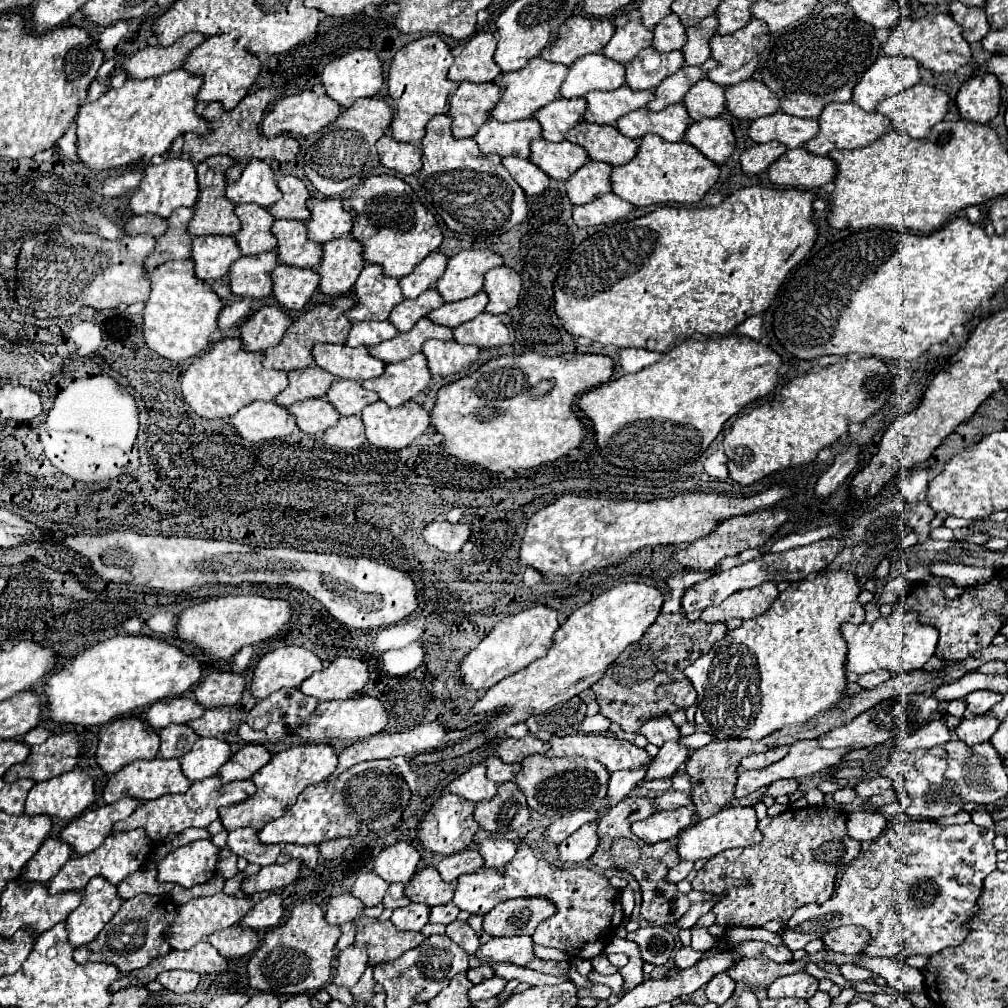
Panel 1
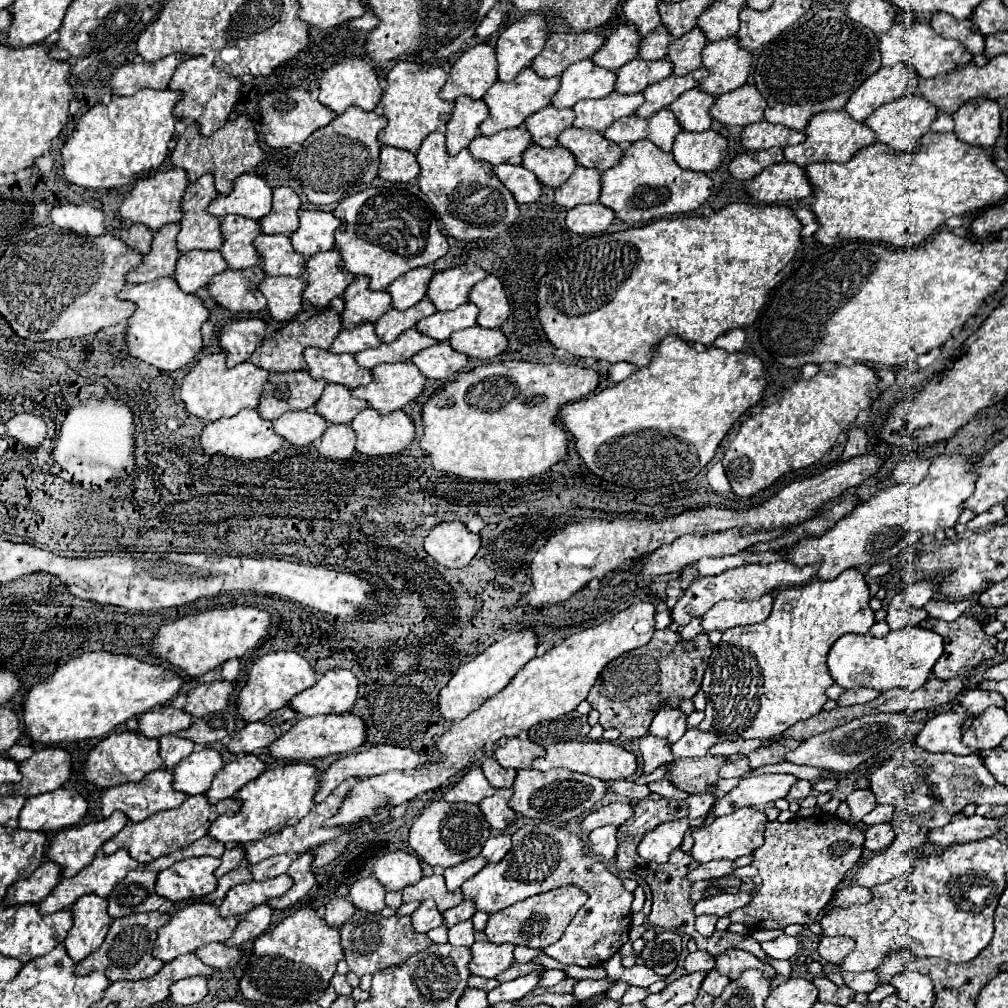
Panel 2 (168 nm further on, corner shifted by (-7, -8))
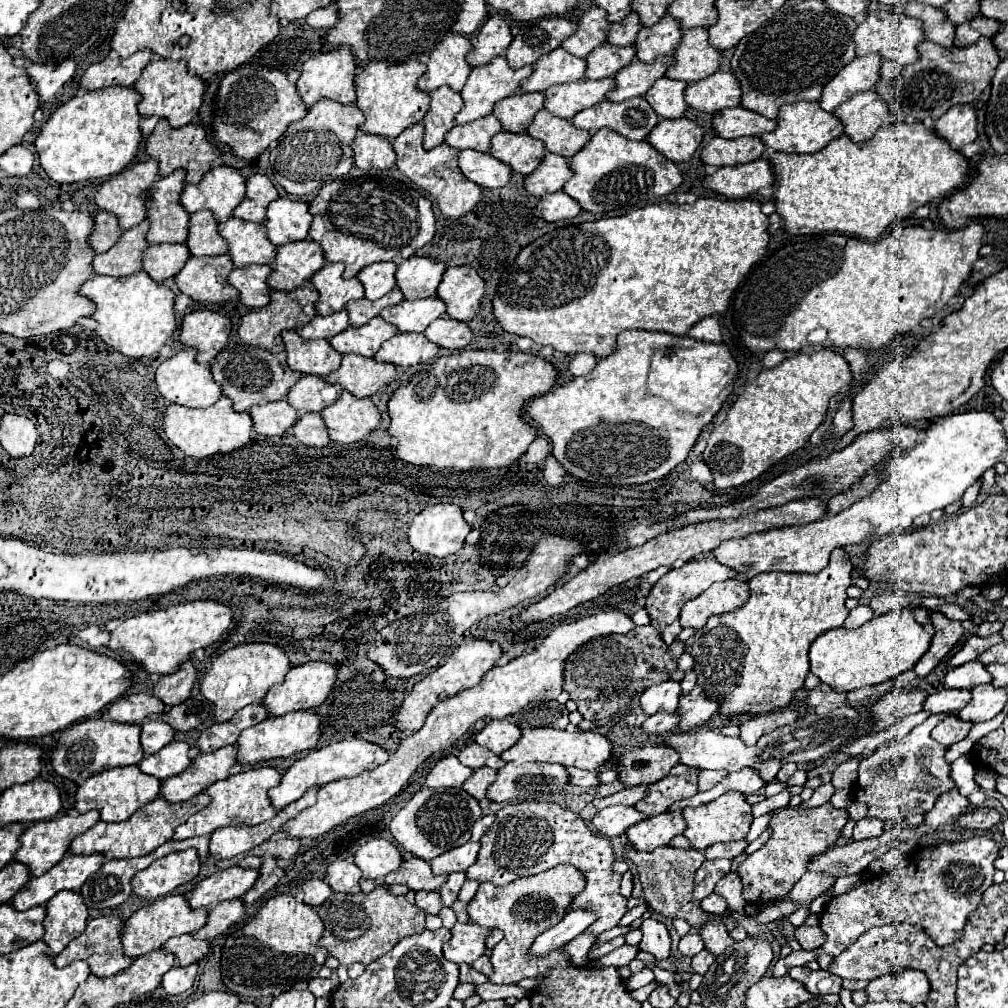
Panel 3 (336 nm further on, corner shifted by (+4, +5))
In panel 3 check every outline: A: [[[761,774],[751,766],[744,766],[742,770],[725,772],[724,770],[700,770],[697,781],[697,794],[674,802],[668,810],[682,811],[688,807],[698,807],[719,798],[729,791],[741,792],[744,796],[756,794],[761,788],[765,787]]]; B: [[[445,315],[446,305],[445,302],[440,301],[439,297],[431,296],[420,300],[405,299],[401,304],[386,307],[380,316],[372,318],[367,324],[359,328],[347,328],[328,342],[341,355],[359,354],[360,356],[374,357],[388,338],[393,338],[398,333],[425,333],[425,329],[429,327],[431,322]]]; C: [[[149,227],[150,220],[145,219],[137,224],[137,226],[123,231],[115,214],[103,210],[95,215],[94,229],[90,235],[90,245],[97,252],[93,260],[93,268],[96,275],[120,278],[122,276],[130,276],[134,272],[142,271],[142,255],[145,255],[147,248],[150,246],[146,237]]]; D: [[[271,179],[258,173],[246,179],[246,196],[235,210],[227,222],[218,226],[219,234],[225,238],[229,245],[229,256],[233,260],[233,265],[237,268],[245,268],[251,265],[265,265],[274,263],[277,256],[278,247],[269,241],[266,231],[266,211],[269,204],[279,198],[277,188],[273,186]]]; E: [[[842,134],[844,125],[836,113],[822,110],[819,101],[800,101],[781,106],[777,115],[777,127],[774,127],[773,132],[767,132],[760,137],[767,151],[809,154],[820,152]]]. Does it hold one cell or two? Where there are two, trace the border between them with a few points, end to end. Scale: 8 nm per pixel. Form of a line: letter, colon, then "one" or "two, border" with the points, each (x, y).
A: two, border (727, 773), (709, 789), (698, 791)
B: two, border (380, 317), (392, 324), (399, 332)
C: two, border (124, 231), (112, 246), (97, 253)
D: two, border (232, 217), (248, 221), (263, 223)
E: one

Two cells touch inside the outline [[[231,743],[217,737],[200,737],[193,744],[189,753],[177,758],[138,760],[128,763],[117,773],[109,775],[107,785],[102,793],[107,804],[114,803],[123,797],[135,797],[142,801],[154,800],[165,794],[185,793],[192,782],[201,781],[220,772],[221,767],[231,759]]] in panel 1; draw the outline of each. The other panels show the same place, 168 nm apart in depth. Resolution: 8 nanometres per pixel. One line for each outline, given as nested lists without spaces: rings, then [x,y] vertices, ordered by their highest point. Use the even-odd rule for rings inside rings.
[[[200,737],[189,753],[180,757],[183,773],[191,782],[201,781],[220,772],[231,759],[231,743],[217,737]]]
[[[157,756],[150,760],[132,761],[117,773],[109,775],[102,795],[107,804],[119,801],[123,797],[135,797],[142,802],[157,799],[165,794],[185,793],[191,785],[192,782],[183,773],[180,759],[162,759]]]

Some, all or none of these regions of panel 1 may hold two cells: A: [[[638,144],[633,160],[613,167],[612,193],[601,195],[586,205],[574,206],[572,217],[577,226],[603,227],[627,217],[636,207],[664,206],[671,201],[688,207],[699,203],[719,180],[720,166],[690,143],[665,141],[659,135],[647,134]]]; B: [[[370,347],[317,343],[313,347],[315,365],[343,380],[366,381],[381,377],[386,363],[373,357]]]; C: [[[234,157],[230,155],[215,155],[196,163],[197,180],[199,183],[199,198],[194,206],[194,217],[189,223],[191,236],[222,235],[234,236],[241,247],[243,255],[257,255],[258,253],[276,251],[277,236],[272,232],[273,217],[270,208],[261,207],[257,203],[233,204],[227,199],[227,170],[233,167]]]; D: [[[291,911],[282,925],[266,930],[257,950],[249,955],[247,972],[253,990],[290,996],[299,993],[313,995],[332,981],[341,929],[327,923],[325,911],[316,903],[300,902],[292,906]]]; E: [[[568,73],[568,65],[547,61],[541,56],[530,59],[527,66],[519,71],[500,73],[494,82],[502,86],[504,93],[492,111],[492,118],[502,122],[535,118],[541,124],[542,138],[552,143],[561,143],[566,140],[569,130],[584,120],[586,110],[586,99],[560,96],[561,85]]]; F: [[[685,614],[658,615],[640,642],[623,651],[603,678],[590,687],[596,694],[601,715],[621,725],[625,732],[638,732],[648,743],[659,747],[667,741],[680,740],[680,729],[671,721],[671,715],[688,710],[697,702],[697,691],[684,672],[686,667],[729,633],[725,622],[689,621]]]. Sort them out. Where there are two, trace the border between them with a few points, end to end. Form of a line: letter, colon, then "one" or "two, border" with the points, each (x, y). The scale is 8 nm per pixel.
A: two, border (612, 193), (614, 192), (625, 201), (630, 202), (635, 208)
B: one
C: two, border (236, 205), (234, 211), (240, 221), (240, 228), (233, 235)
D: one
E: two, border (560, 97), (545, 104), (534, 117)
F: two, border (670, 717), (657, 716), (651, 718), (638, 729), (638, 732)

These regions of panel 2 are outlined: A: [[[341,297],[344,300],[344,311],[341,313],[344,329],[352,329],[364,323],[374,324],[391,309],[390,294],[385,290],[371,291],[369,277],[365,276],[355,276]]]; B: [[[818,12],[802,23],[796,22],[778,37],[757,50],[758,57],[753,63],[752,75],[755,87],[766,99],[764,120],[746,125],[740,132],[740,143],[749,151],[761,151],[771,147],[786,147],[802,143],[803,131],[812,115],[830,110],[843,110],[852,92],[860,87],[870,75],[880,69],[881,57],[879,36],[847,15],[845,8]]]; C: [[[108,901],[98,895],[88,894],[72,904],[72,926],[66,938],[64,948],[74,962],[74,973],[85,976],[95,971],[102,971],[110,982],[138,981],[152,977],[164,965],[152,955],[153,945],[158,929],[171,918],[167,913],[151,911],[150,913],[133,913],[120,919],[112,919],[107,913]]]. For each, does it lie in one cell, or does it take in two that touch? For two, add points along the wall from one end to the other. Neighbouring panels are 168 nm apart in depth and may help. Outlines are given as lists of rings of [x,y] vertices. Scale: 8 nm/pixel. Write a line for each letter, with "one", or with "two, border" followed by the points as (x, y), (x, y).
A: one
B: two, border (764, 120), (783, 124), (788, 128), (802, 132)
C: two, border (113, 920), (108, 925), (107, 932), (99, 947), (76, 962)

